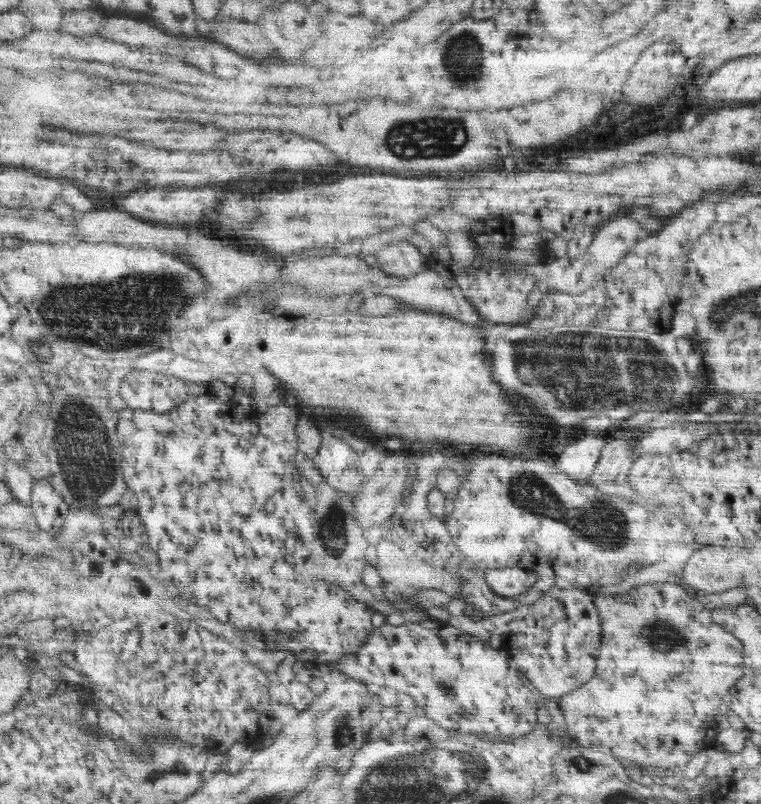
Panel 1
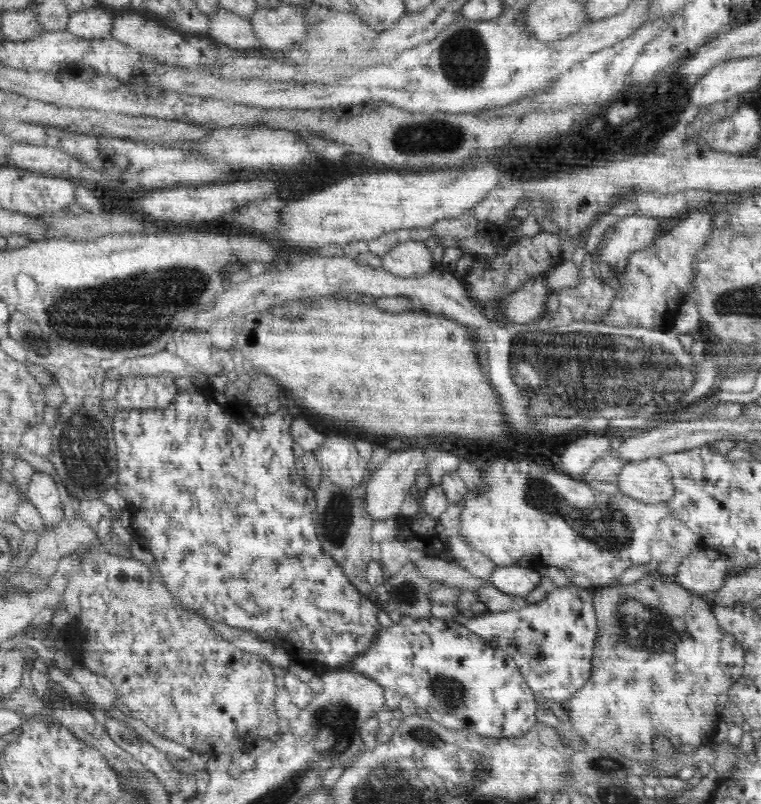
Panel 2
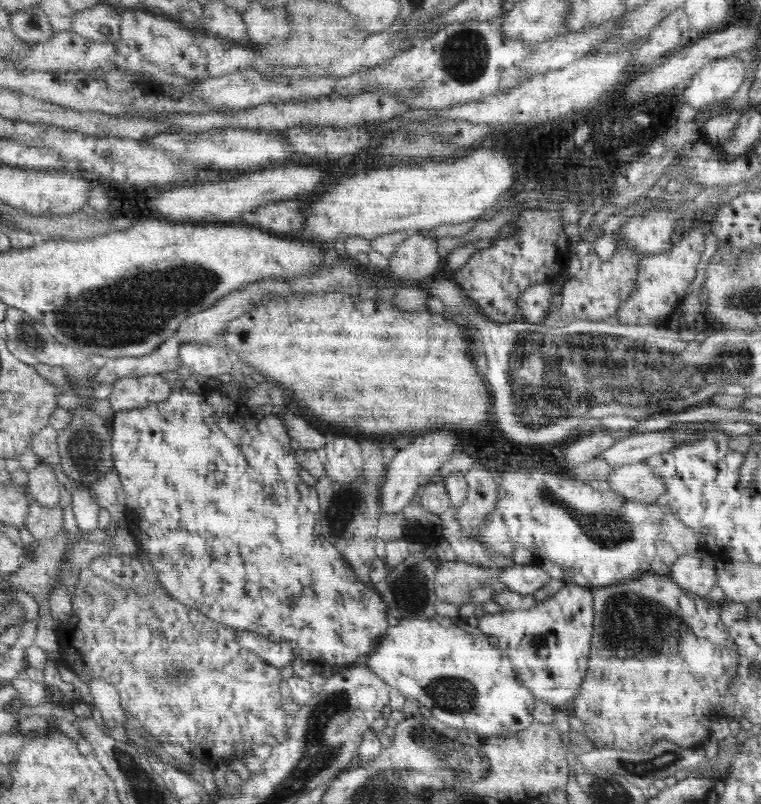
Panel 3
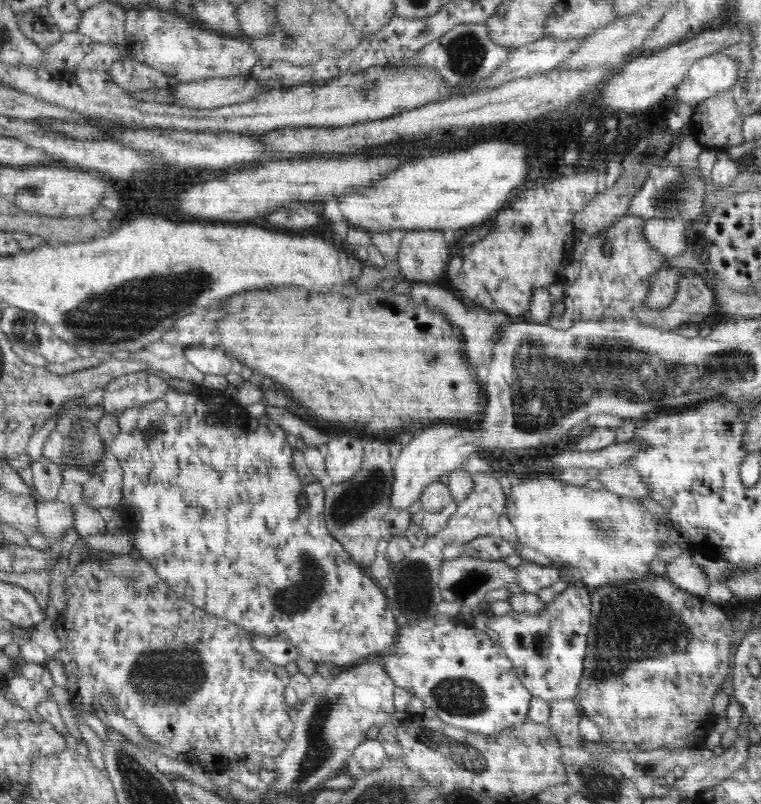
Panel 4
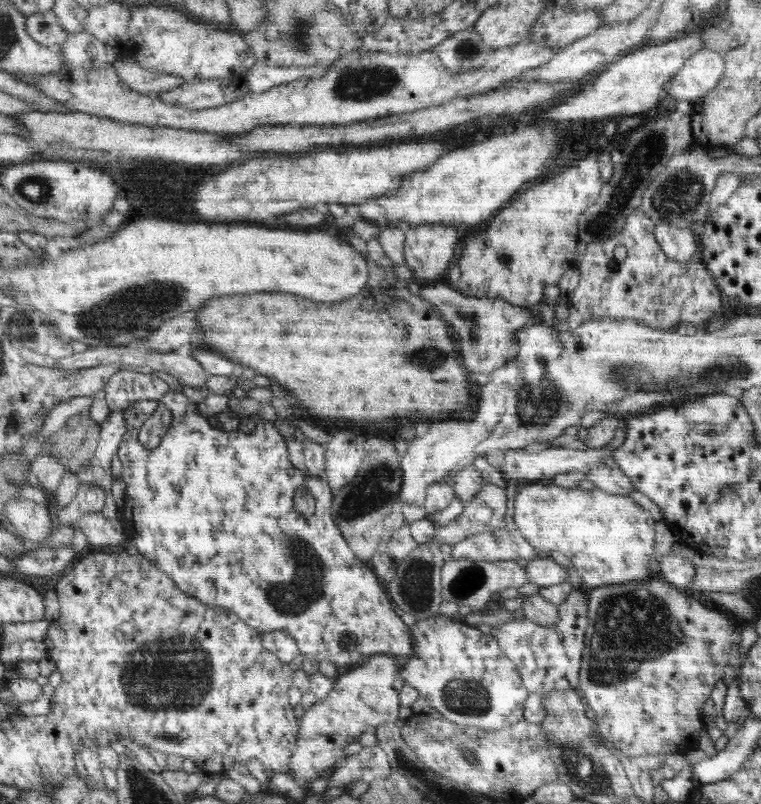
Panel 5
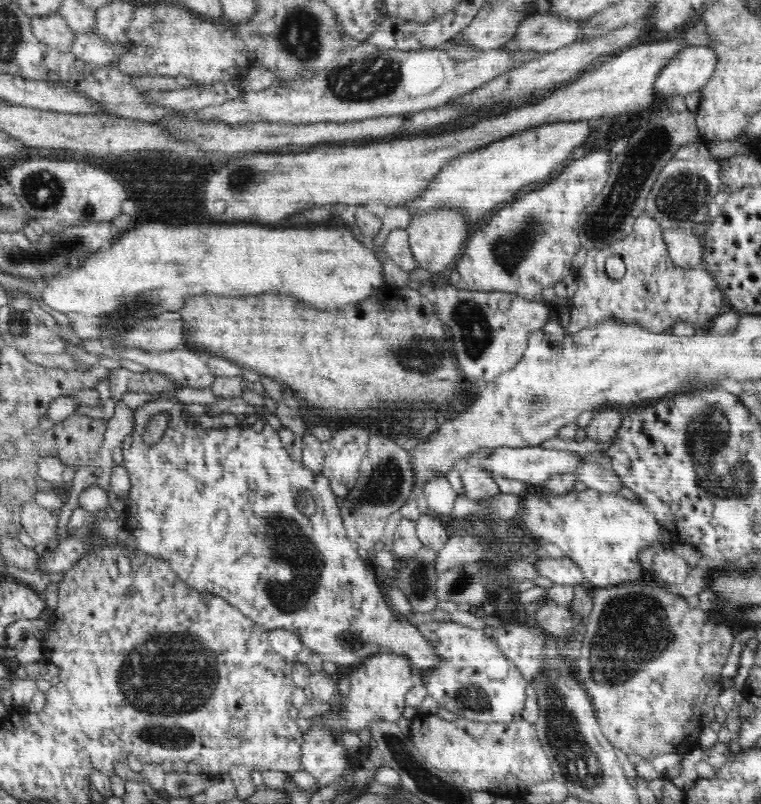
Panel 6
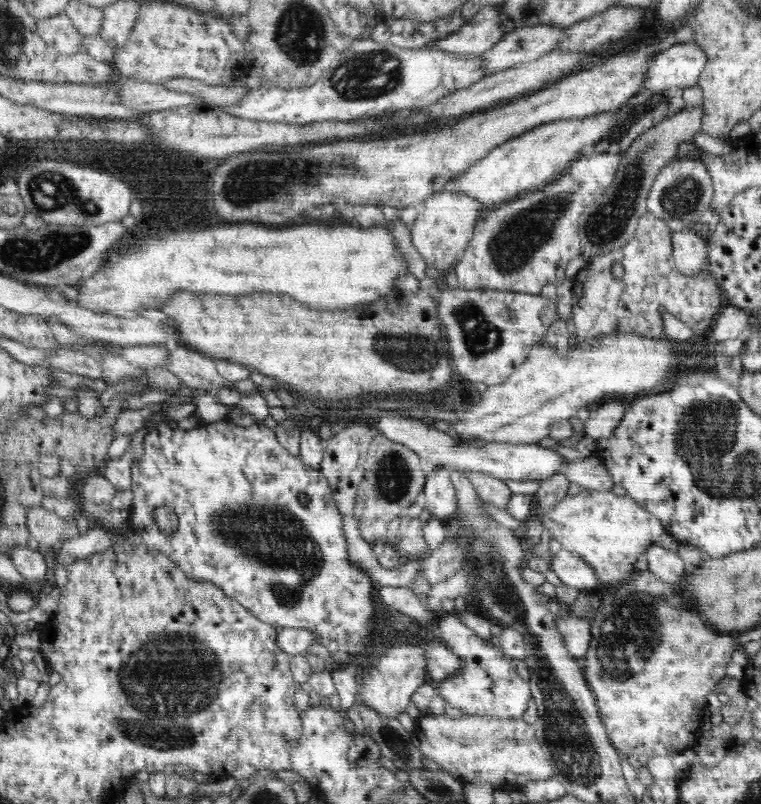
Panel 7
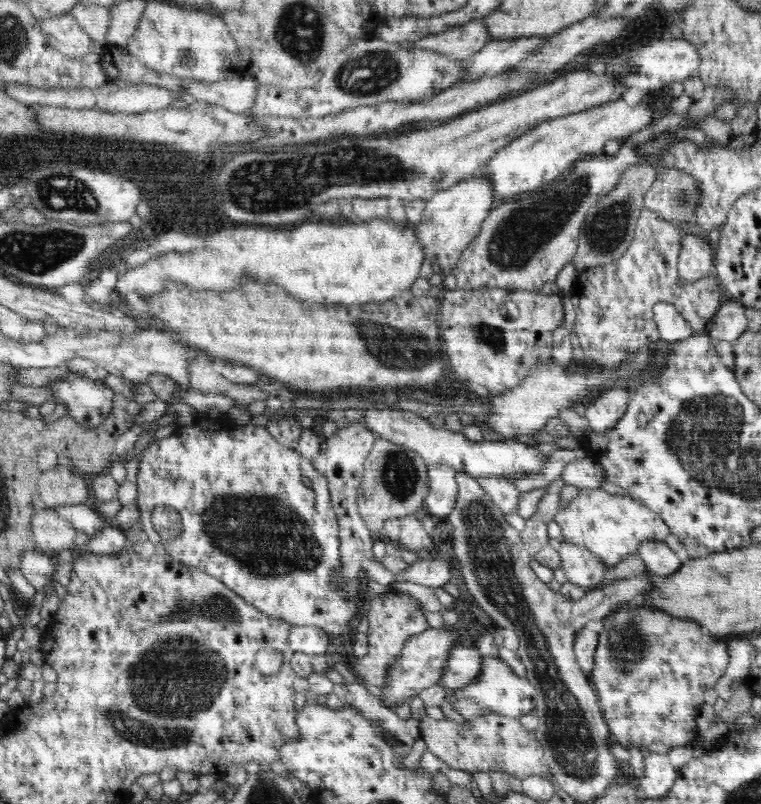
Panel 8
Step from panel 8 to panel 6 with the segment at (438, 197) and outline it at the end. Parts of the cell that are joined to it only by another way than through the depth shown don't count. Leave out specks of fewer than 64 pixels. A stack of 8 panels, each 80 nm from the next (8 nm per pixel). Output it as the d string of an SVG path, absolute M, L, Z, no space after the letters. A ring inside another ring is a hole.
M451 206L428 210L428 212L412 217L406 229L417 266L428 270L433 275L439 272L448 273L455 264L456 256L463 252L464 242L468 238L467 224L468 220L463 218L463 214L453 210Z

